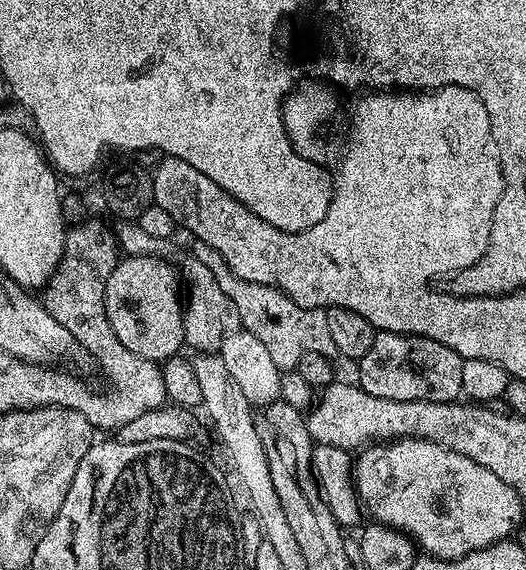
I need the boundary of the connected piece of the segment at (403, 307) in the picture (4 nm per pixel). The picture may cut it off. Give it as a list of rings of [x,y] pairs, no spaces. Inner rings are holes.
[[[455,85],[454,92],[440,93],[440,96],[436,96],[436,98],[428,92],[428,100],[424,100],[422,104],[412,100],[412,92],[366,92],[361,97],[362,99],[355,104],[354,111],[350,114],[350,135],[346,138],[346,151],[343,152],[342,159],[338,162],[338,174],[336,170],[333,175],[334,198],[330,202],[324,220],[320,220],[320,224],[316,224],[313,230],[301,230],[299,234],[289,234],[280,228],[272,228],[272,224],[268,224],[268,220],[260,220],[260,216],[256,216],[256,212],[252,212],[244,204],[240,204],[240,200],[236,200],[228,192],[224,192],[224,188],[220,188],[220,184],[212,184],[212,180],[208,180],[208,176],[204,176],[204,172],[196,172],[196,168],[192,168],[192,164],[184,164],[184,160],[179,158],[163,157],[162,163],[156,168],[153,167],[154,204],[170,212],[182,230],[183,228],[191,230],[197,241],[216,248],[216,252],[220,252],[220,256],[224,256],[228,268],[232,268],[232,272],[240,280],[274,286],[277,290],[284,291],[293,302],[309,310],[321,310],[331,306],[348,308],[352,312],[364,316],[364,320],[368,320],[368,324],[372,324],[375,331],[378,332],[387,330],[393,334],[415,334],[421,338],[434,338],[434,325],[438,314],[442,314],[442,310],[451,308],[468,308],[468,297],[453,298],[450,294],[430,294],[429,288],[426,287],[430,282],[428,274],[435,271],[442,274],[447,270],[448,265],[456,264],[470,268],[478,263],[478,259],[482,258],[487,244],[490,242],[496,204],[502,199],[504,189],[502,165],[498,159],[498,151],[494,147],[488,112],[473,92]],[[440,126],[448,126],[448,130],[452,130],[452,126],[458,126],[460,130],[456,136],[452,136],[452,132],[448,132],[448,138],[444,140],[444,138],[440,138],[440,132],[434,132]]]

